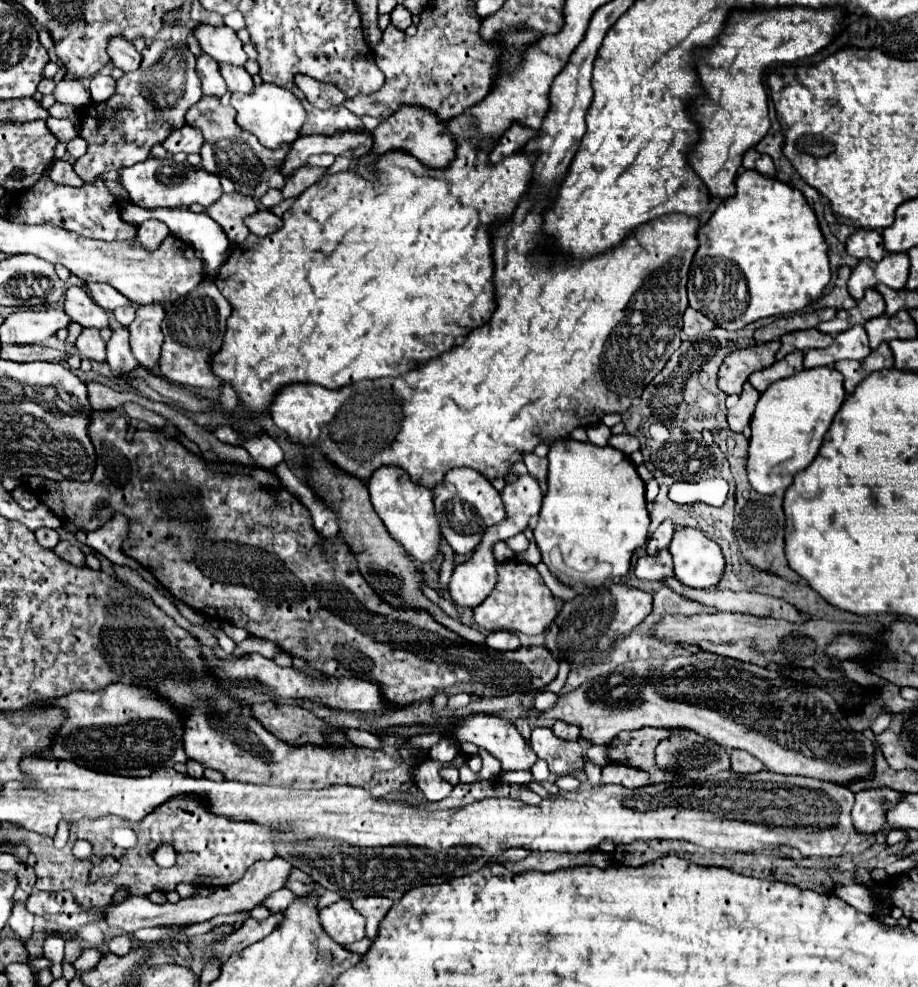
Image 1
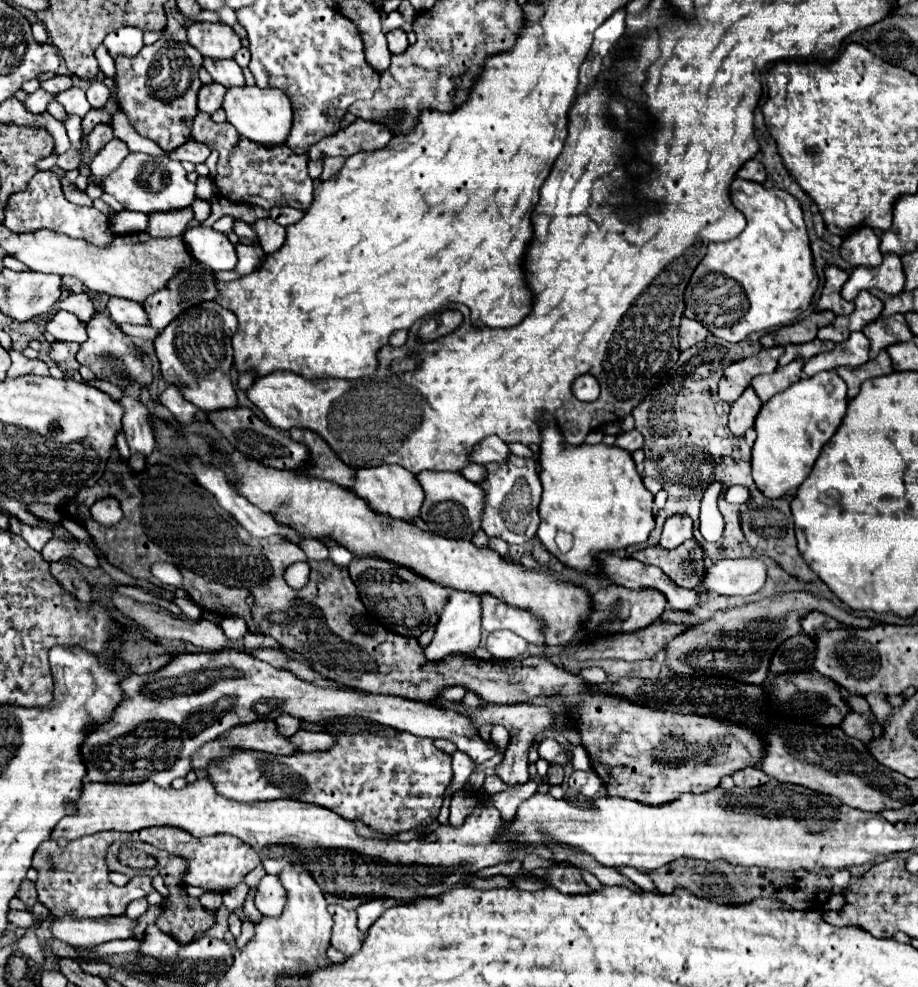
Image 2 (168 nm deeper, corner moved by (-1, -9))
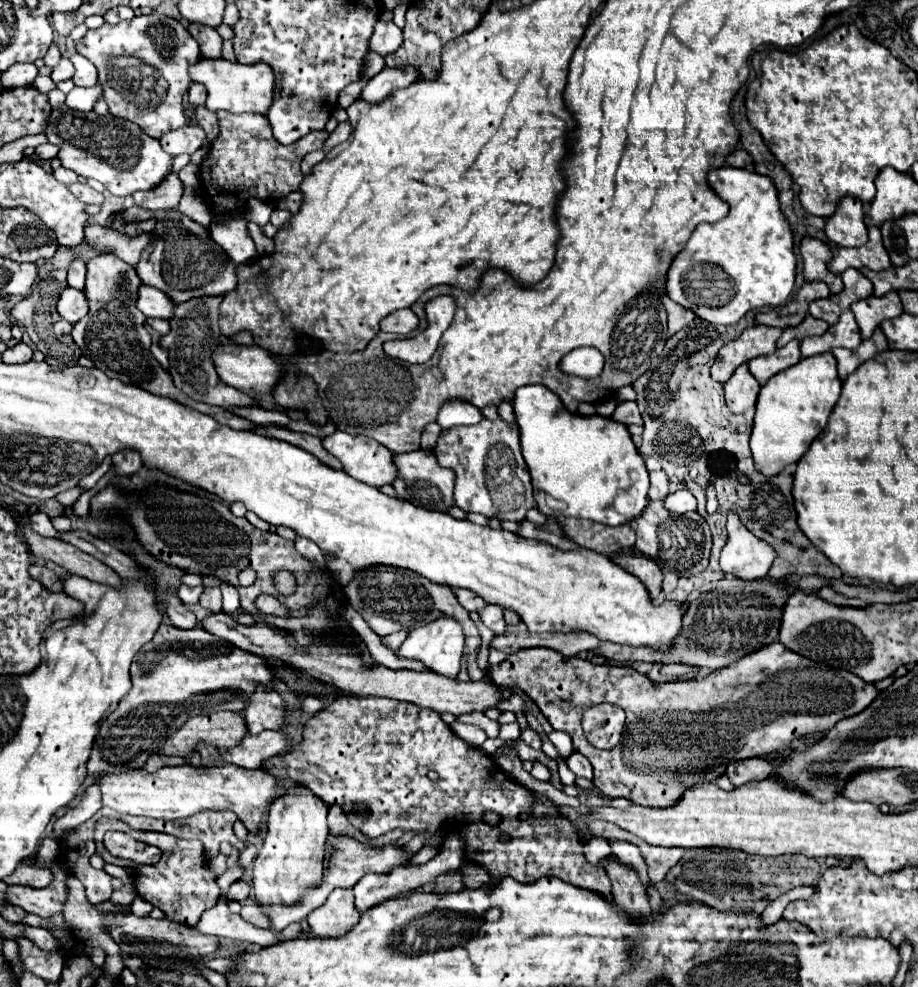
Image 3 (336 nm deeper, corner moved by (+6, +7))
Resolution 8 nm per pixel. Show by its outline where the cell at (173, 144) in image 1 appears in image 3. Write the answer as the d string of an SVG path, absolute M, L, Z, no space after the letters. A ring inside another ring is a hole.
M183 126L179 130L173 130L165 136L159 138L161 146L165 152L169 152L171 156L177 154L193 154L195 150L199 150L205 142L205 132L199 126Z

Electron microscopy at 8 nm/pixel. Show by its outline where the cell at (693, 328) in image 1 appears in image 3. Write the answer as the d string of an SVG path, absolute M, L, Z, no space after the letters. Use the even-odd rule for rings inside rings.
M667 294L661 296L661 304L665 306L667 316L669 316L669 318L667 318L669 334L675 334L675 332L679 332L681 328L689 326L689 322L693 322L693 318L695 318L695 314L693 314L691 310L687 310L687 308L683 308L681 304L673 302Z

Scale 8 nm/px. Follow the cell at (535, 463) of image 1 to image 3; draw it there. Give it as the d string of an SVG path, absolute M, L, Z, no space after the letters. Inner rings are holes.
M449 400L439 408L437 424L445 430L451 426L459 426L459 424L475 424L481 418L483 416L481 416L479 408L475 408L473 404L467 404L463 400Z

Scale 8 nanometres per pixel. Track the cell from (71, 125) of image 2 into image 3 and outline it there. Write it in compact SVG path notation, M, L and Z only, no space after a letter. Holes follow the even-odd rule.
M95 84L91 88L73 88L69 94L67 94L67 100L65 104L69 108L75 108L75 110L81 110L81 112L89 112L95 108L95 104L103 98L103 88L101 84Z

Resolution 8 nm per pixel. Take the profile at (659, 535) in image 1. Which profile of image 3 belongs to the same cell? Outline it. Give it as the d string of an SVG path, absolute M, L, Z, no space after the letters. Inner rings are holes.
M681 490L681 492L673 492L665 498L665 508L673 514L685 514L689 510L697 510L697 500L687 490Z

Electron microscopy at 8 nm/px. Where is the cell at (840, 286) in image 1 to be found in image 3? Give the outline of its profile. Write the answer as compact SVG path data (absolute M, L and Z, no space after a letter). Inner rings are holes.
M803 238L799 244L799 252L803 258L803 276L807 282L821 280L829 286L831 294L839 294L843 290L843 282L837 274L829 272L827 262L831 260L831 248L817 238Z

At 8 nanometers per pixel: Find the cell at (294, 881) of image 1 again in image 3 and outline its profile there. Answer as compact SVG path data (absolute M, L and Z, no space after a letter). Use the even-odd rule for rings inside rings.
M237 880L235 884L231 884L231 888L223 894L223 898L227 902L245 902L247 900L247 882L245 880ZM239 882L239 884L237 884Z

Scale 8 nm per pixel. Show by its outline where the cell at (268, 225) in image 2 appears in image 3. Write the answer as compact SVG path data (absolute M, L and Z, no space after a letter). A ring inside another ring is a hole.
M275 208L275 210L273 210L273 214L271 214L271 224L273 224L273 226L277 226L277 228L285 228L285 226L289 226L289 220L291 220L289 210Z

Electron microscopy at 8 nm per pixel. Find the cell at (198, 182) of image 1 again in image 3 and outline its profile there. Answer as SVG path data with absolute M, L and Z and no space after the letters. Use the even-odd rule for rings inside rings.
M61 104L51 110L49 122L43 134L47 136L47 142L59 146L57 158L61 160L63 168L73 170L81 178L99 180L113 196L131 196L137 190L155 188L155 184L159 184L173 168L173 158L161 148L159 140L147 136L137 124L131 124L129 120L119 120L117 116L111 116L111 114L99 116L95 112L77 112Z

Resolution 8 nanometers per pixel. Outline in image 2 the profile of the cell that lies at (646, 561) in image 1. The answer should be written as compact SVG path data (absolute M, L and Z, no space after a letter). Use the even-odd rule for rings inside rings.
M686 540L674 550L662 550L660 546L646 548L642 552L636 552L632 558L648 566L658 566L672 582L682 588L698 588L700 576L710 562L706 560L696 540Z

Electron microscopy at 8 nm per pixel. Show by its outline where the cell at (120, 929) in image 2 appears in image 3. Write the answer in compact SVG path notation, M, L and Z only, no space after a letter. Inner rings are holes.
M53 866L55 882L47 888L29 888L29 886L7 886L5 900L21 906L25 912L49 918L53 914L63 912L63 902L67 898L65 884L63 884L63 870L59 866Z

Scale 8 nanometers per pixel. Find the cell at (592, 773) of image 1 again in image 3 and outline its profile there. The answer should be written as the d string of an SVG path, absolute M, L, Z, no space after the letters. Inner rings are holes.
M525 728L525 730L521 732L521 740L523 740L527 746L535 748L535 750L541 748L541 738L539 738L539 734L537 734L535 730L531 730L531 728Z

